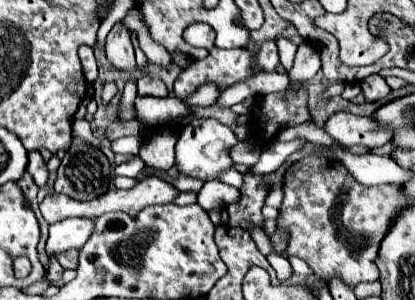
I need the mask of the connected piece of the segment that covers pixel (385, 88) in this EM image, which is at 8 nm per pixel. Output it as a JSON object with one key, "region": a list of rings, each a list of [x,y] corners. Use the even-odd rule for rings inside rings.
{"region":[[[372,74],[372,76],[364,78],[364,80],[360,82],[360,86],[362,86],[362,92],[364,92],[364,100],[366,100],[366,102],[378,102],[378,100],[382,100],[384,96],[390,94],[390,86],[388,86],[388,84],[384,82],[384,78],[378,76],[378,74]]]}

